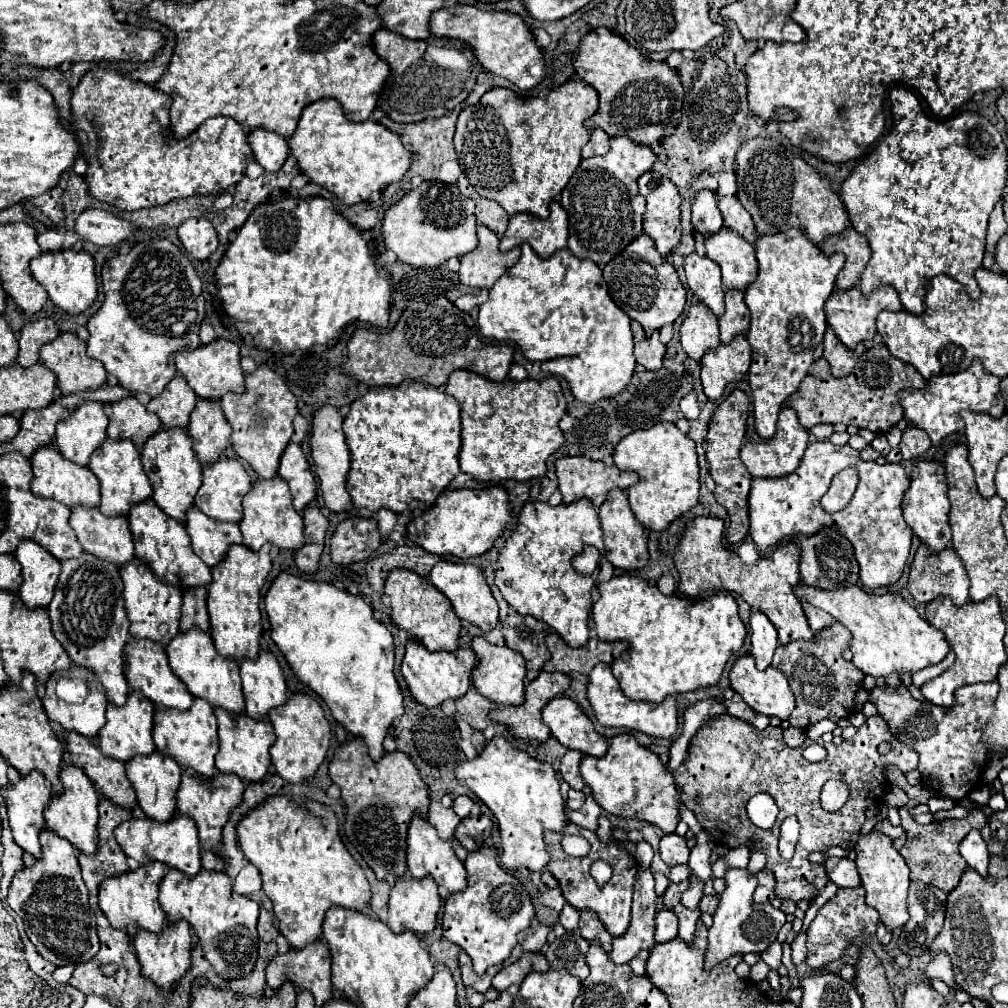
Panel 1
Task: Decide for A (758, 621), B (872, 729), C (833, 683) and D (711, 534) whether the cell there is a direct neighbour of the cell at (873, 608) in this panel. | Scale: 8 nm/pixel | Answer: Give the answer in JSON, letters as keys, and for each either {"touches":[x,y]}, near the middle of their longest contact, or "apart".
{"A":"apart","B":"apart","C":{"touches":[848,631]},"D":{"touches":[795,592]}}

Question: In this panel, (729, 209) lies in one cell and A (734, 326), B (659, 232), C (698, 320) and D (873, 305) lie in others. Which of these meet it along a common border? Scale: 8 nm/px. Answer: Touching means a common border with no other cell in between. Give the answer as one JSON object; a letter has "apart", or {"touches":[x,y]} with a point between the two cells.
{"A":"apart","B":"apart","C":"apart","D":"apart"}

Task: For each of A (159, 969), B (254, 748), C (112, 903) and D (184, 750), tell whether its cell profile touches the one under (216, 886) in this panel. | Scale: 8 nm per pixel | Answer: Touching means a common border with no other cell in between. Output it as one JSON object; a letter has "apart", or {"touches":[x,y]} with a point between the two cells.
{"A":{"touches":[188,922]},"B":"apart","C":{"touches":[158,896]},"D":"apart"}

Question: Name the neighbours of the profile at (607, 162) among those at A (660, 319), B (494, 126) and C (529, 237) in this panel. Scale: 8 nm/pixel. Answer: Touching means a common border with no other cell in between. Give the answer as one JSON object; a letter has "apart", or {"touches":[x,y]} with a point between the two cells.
{"A":{"touches":[623,249]},"B":{"touches":[569,179]},"C":{"touches":[567,220]}}

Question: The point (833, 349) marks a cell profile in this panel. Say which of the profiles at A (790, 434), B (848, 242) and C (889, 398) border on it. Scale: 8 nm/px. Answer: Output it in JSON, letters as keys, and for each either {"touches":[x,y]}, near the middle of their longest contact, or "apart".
{"A":"apart","B":"apart","C":{"touches":[847,374]}}

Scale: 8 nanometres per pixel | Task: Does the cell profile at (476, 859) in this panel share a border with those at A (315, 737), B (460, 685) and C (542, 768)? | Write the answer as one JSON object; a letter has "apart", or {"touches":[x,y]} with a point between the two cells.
{"A":"apart","B":"apart","C":{"touches":[500,862]}}

